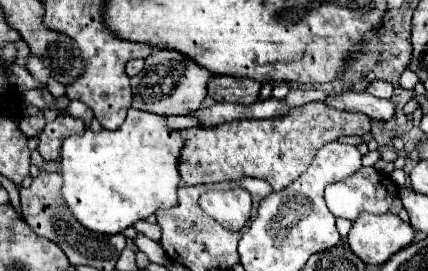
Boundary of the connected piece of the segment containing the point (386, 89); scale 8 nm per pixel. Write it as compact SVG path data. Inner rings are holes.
M377 80L377 82L369 84L367 92L373 94L373 96L377 96L377 98L391 98L391 94L393 94L393 86L391 86L389 82L379 82L379 80Z

